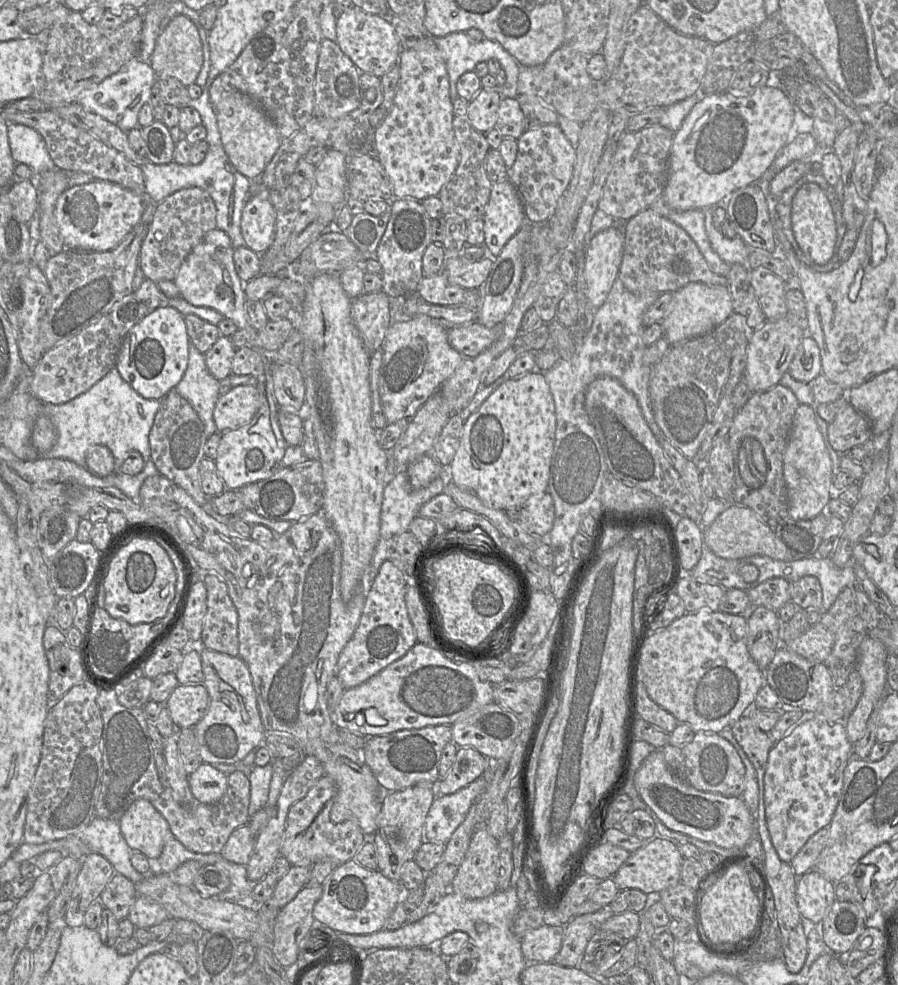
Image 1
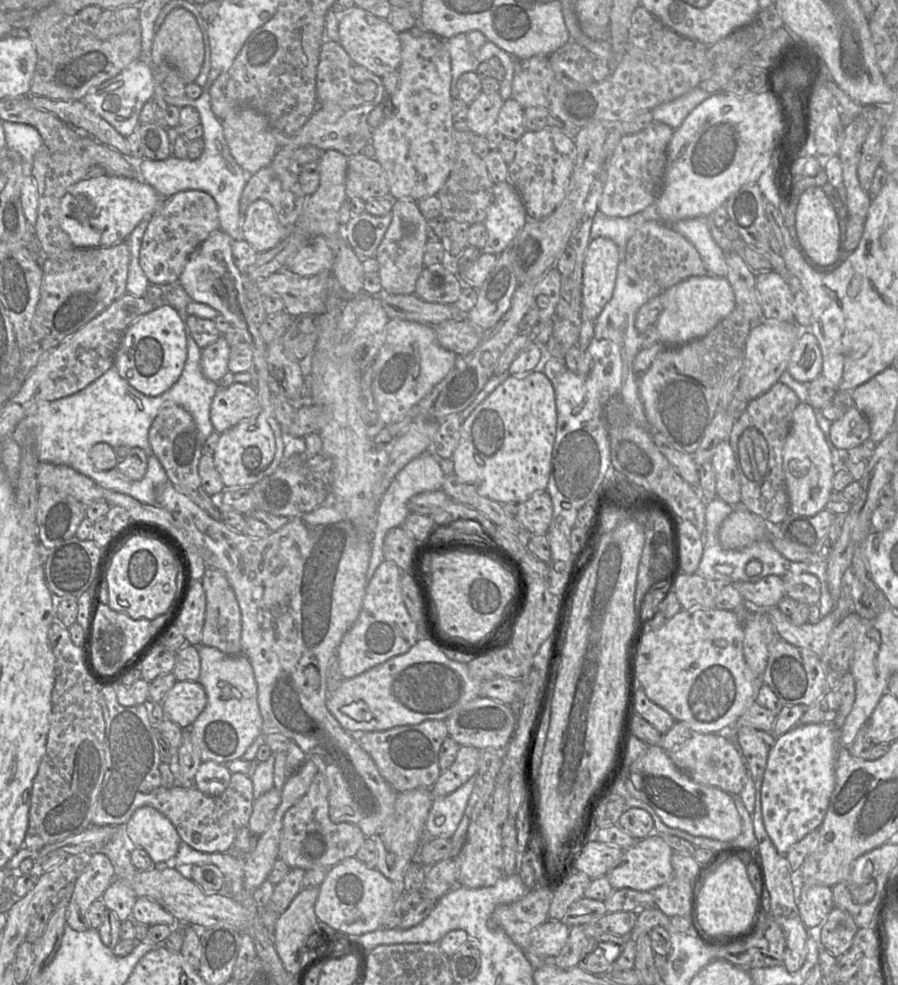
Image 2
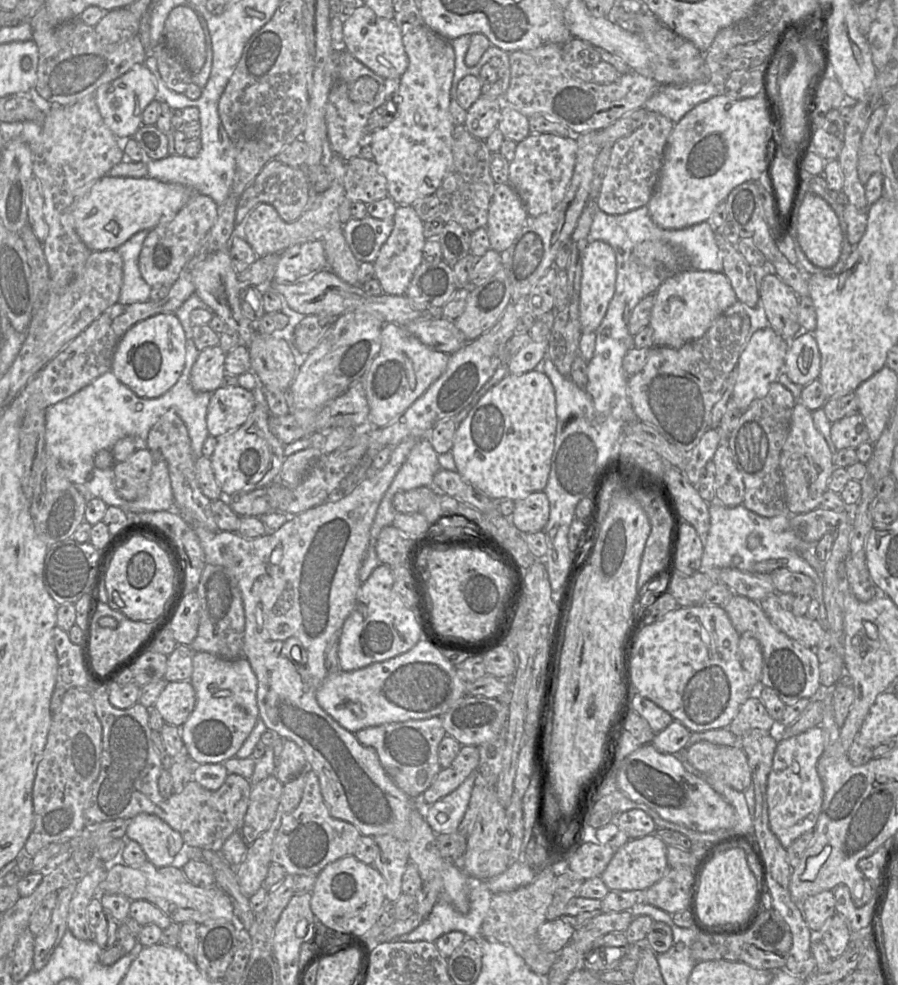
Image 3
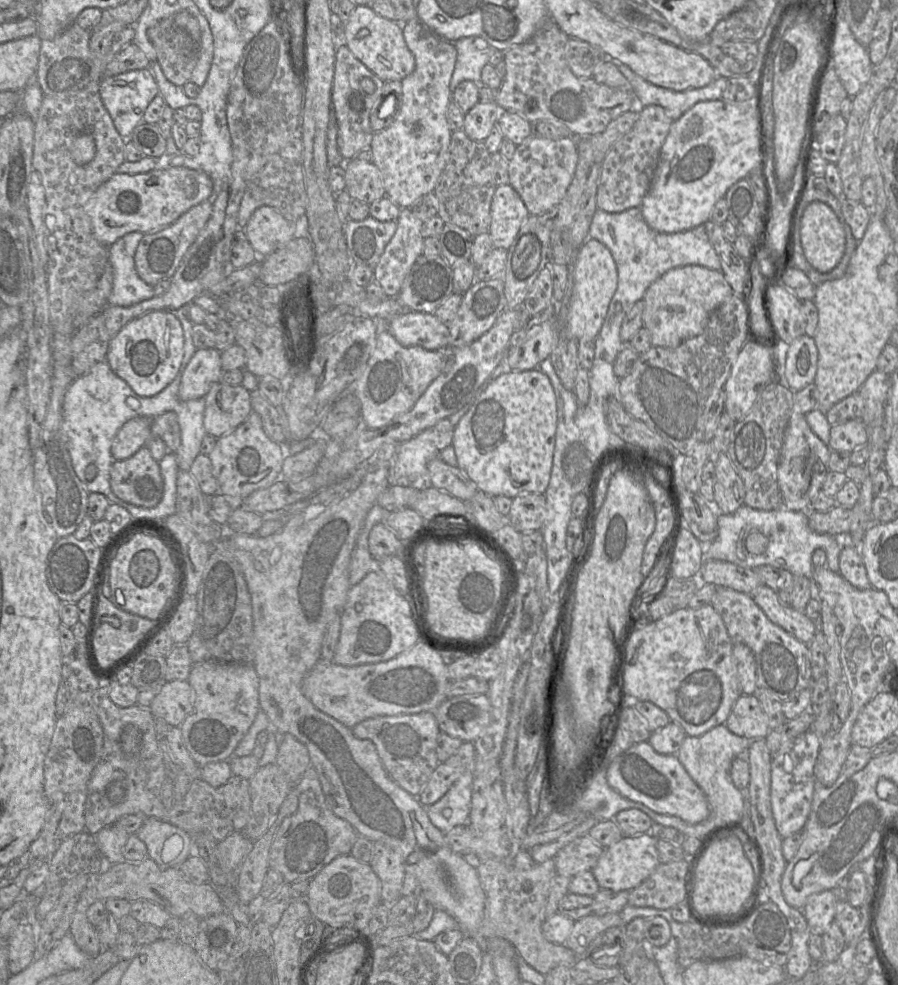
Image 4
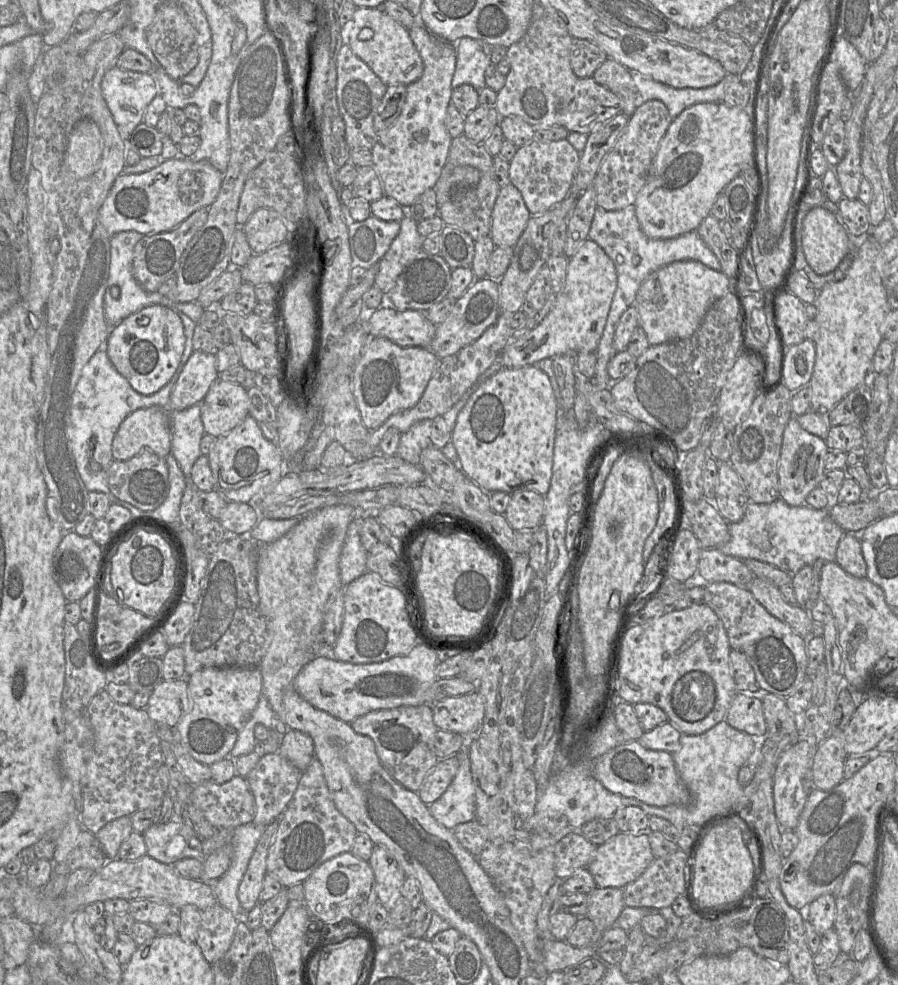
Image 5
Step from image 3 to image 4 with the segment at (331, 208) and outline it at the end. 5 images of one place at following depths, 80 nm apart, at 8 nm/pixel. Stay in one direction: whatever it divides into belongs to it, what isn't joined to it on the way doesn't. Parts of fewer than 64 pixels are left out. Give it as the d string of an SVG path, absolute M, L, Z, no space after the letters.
M266 205L257 208L247 224L239 229L243 229L246 238L259 257L266 257L272 254L294 237L308 237L305 214L300 220L290 222L286 220L276 208Z

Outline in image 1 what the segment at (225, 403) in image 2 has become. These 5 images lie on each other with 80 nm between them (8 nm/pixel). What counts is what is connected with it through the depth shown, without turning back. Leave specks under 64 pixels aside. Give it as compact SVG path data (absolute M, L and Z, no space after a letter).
M238 385L220 395L213 412L218 433L236 430L247 425L260 407L256 386Z

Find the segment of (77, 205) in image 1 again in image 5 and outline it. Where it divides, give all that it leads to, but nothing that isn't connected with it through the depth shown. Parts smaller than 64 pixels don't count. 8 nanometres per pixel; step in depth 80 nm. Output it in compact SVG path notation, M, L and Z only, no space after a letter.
M188 158L164 160L155 168L139 174L120 174L99 210L99 220L109 236L121 231L137 231L142 235L154 235L179 226L193 212L209 208L215 201L223 181L223 173L206 160L191 161Z

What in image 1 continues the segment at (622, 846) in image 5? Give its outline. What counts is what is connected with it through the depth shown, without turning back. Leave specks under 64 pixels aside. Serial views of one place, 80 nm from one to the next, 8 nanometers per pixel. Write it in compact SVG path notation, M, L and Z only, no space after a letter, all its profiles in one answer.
M656 836L649 840L646 845L632 852L625 863L612 876L612 879L620 891L638 889L645 894L660 892L681 882L683 859L677 843L668 838Z

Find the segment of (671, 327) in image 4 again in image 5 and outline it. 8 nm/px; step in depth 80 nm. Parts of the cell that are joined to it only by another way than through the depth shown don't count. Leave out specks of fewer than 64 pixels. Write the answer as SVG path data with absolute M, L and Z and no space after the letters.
M695 260L675 261L651 273L640 285L634 307L650 346L689 338L712 304L732 291L732 280Z

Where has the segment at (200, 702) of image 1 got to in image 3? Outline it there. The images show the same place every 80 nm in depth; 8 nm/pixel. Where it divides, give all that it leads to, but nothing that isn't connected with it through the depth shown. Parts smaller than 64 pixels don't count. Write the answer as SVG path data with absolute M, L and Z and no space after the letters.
M188 681L168 682L154 708L160 712L165 722L181 727L190 717L196 705L196 691Z

